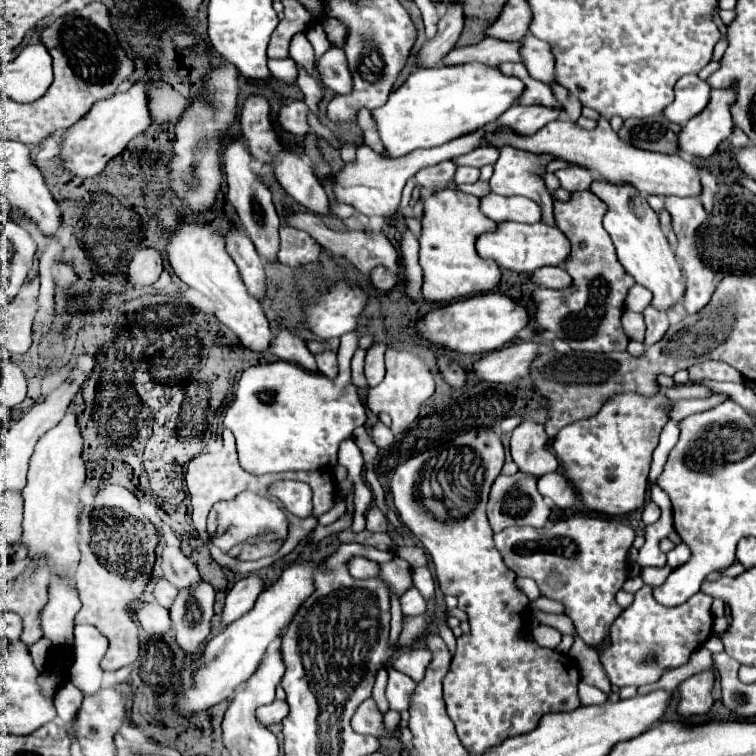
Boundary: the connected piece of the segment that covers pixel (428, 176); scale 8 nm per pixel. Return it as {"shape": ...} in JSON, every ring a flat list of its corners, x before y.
{"shape":[[442,161,434,167,424,167,418,171,418,175,414,175,414,181,426,189,442,189,450,179,454,179,454,171,456,165,452,161]]}

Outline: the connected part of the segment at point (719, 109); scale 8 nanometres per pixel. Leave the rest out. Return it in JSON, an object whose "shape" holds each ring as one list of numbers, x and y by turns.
{"shape":[[732,89,712,91,706,109,682,127,678,135,678,153,702,159,710,157,716,147,732,133,734,121,730,115,730,105,734,103,734,99,736,95]]}

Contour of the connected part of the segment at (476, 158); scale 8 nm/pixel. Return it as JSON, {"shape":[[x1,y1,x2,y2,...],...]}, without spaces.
{"shape":[[484,145,484,147,478,147,466,155,458,155,458,159,452,159,454,163,458,165,472,165,472,167,482,167,482,165,494,165,496,159,498,159,498,149,496,147,490,147,490,145]]}

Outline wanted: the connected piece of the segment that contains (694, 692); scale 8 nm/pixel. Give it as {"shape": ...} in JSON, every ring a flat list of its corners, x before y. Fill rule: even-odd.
{"shape":[[706,669,682,681,678,685,678,695,680,695,678,713,684,717,708,715,714,705,712,687,714,687,714,669]]}

